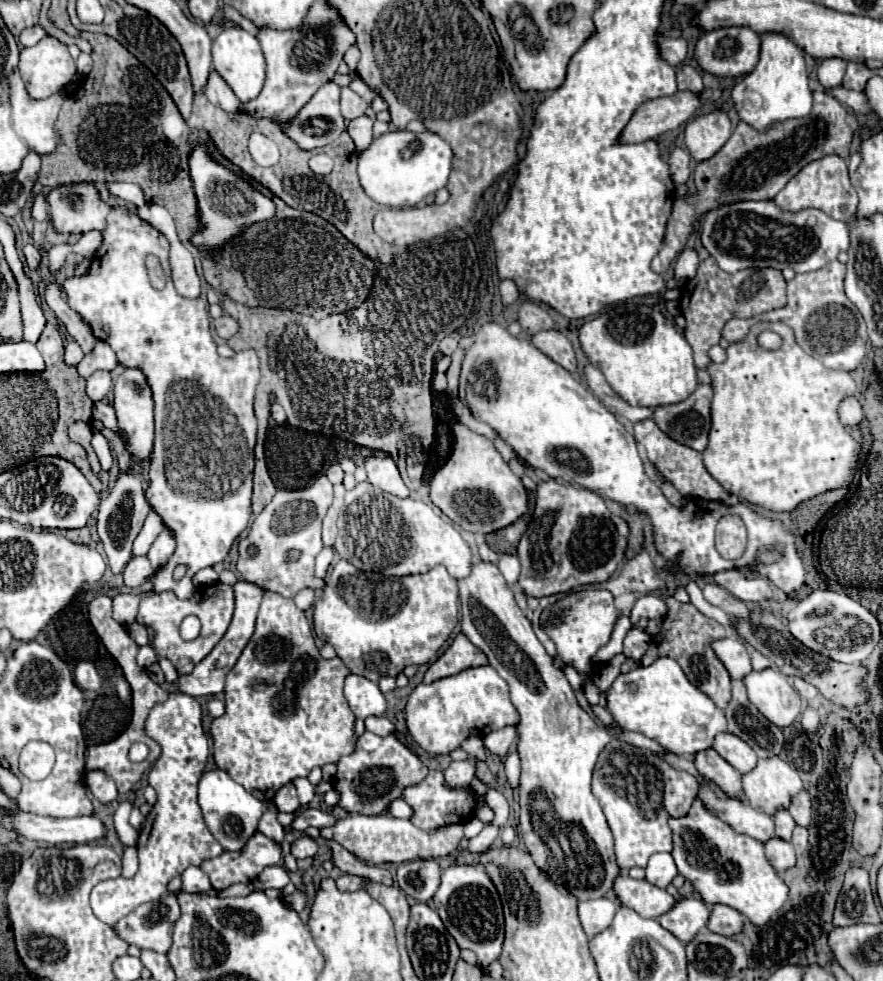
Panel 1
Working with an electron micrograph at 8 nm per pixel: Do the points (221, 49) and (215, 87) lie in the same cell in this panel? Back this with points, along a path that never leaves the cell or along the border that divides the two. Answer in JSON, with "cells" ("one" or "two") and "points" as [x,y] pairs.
{"cells":"two","points":[[213,69],[226,80],[228,86],[232,88],[234,94],[243,103]]}

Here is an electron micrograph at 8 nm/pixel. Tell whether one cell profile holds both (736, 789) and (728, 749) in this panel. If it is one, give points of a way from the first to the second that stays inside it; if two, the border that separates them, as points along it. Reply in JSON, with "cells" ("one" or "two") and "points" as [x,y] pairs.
{"cells":"two","points":[[712,747],[726,762],[729,762],[743,775]]}

